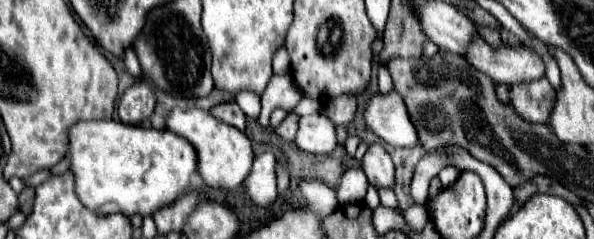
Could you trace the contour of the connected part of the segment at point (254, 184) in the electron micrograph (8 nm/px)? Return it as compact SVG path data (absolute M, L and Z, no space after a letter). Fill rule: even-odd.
M264 152L254 158L254 168L250 176L244 180L244 192L246 196L258 204L258 206L272 206L272 202L278 196L276 188L276 160L274 154Z

